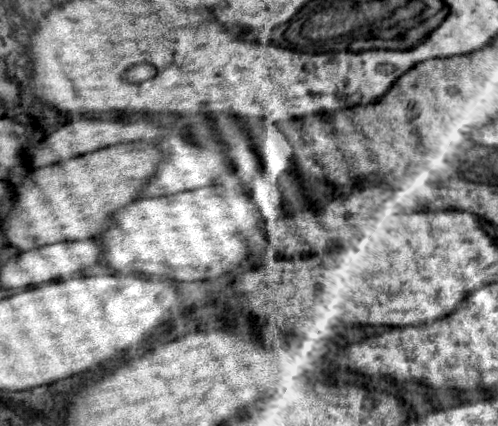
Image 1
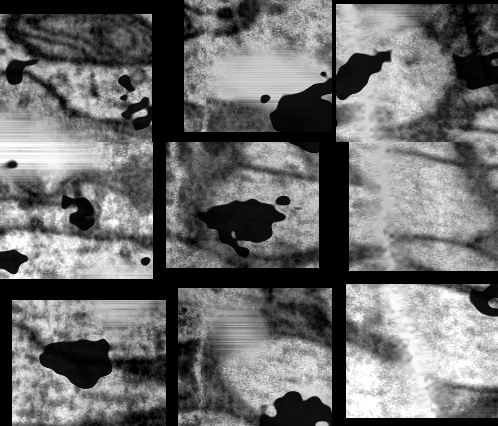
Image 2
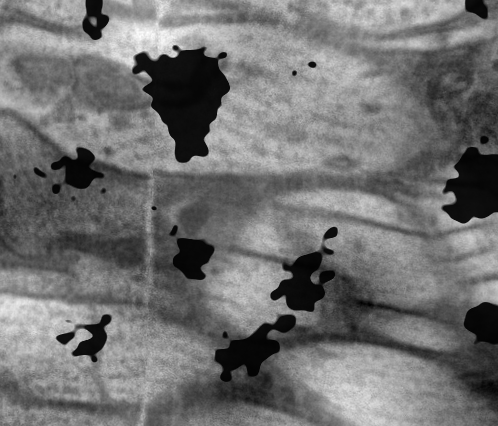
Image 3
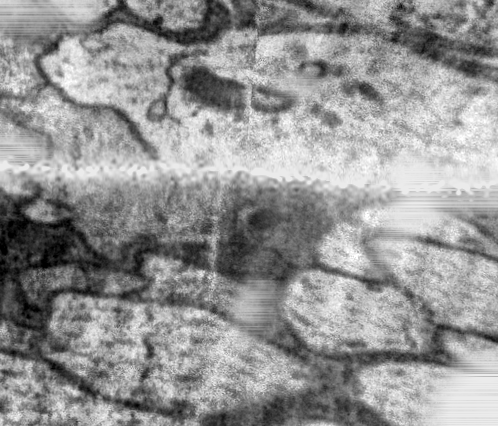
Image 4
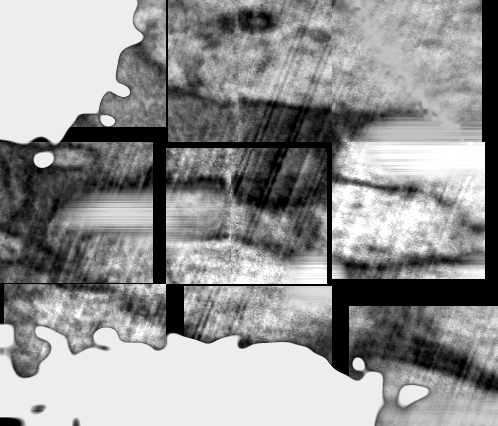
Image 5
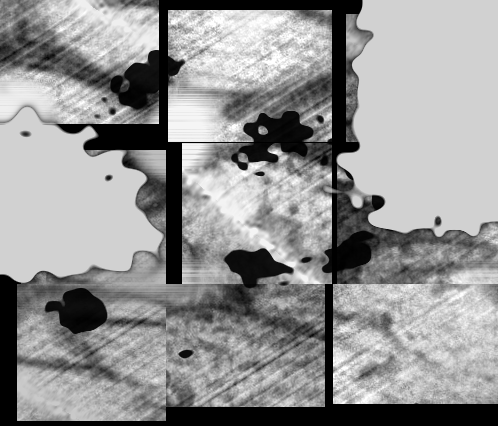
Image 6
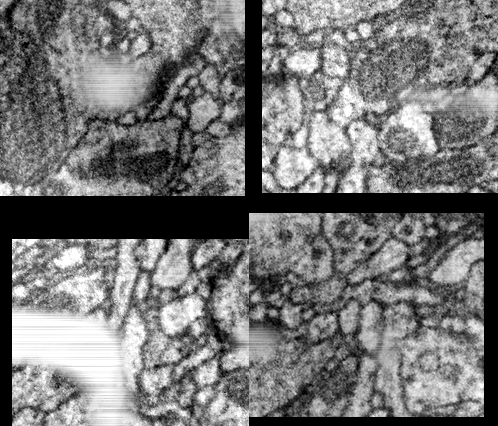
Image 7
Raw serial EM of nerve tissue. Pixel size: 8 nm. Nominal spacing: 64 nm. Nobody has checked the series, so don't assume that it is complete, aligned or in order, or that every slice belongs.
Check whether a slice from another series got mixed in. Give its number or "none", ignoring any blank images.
7

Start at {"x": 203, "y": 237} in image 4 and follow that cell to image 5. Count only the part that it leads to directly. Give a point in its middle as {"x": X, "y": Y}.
{"x": 158, "y": 118}

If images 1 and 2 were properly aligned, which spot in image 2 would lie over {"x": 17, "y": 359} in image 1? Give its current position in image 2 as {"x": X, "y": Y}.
{"x": 462, "y": 357}

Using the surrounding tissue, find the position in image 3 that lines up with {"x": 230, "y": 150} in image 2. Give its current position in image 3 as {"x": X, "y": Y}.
{"x": 205, "y": 229}

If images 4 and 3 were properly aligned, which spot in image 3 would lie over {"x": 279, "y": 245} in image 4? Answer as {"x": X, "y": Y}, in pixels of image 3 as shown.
{"x": 214, "y": 236}

